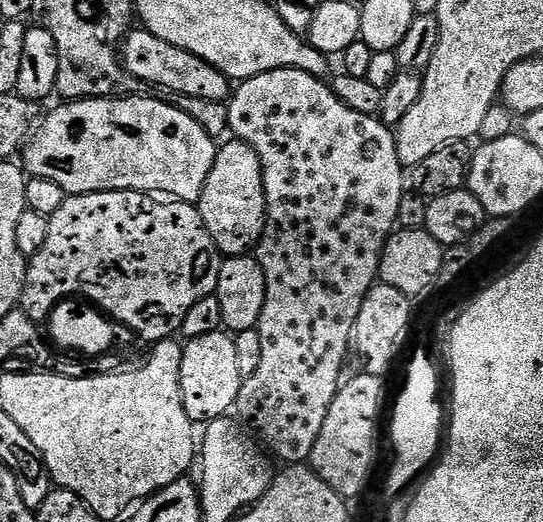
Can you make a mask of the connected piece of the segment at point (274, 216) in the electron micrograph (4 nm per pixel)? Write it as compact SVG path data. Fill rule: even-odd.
M272 70L254 78L244 79L238 86L241 87L232 91L227 102L229 130L236 141L245 142L257 153L261 158L261 168L265 171L265 231L255 247L255 257L263 268L267 292L263 312L255 327L259 332L259 341L263 343L263 360L259 360L259 368L255 368L253 375L242 381L235 410L240 421L256 435L260 445L274 459L282 458L282 463L285 464L305 464L313 457L315 440L319 440L319 432L323 432L323 420L327 420L327 412L342 385L341 369L345 366L345 357L351 354L355 320L359 316L359 308L363 308L367 292L378 281L381 253L386 240L397 226L399 200L407 192L407 174L399 160L394 131L386 126L380 117L355 112L355 108L348 106L333 91L328 81L302 70Z

